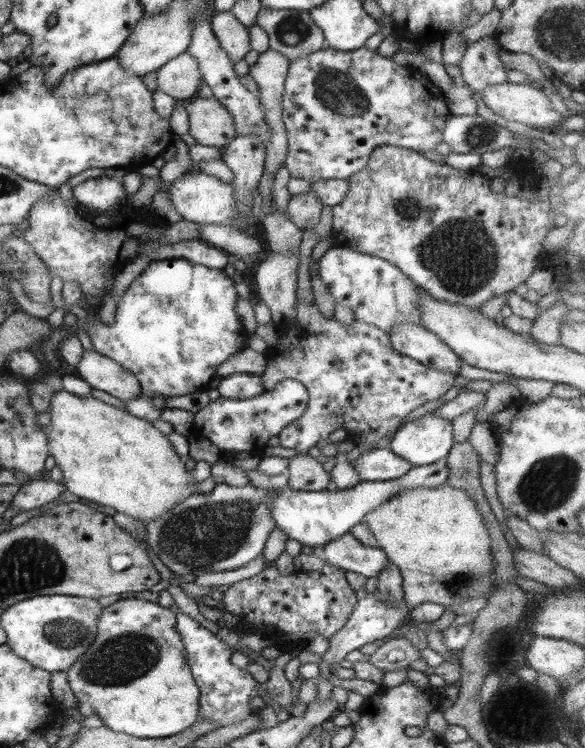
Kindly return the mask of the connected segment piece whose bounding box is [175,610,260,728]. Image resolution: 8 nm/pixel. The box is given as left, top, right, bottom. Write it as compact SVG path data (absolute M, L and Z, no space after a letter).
M180 610L175 614L175 617L177 631L182 637L192 676L201 692L196 724L204 720L204 722L212 722L216 728L220 728L246 720L254 713L251 712L249 702L258 696L260 683L248 673L247 669L238 668L230 662L233 650L216 633L200 626L198 622Z

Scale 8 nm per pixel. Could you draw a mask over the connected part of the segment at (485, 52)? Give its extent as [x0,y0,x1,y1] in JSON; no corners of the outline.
[457,36,507,92]

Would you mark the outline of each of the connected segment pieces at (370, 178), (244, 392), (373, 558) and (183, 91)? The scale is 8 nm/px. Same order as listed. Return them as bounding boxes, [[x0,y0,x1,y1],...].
[[331,145,553,309],[219,373,265,399],[324,533,389,578],[155,52,204,102]]

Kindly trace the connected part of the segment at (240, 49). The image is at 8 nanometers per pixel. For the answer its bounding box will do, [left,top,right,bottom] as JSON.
[211,11,252,62]

